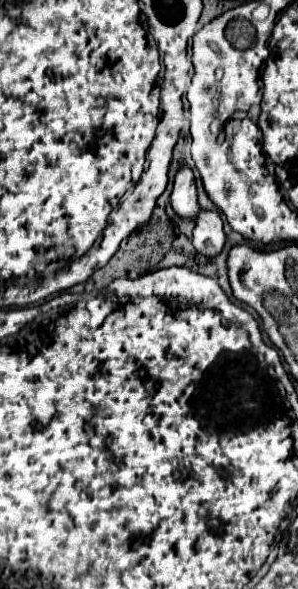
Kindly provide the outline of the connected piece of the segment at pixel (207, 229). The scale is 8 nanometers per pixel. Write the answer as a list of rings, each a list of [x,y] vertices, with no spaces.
[[[201,210],[195,218],[193,228],[193,246],[199,254],[207,258],[215,258],[223,252],[225,246],[225,232],[223,222],[215,210]]]

